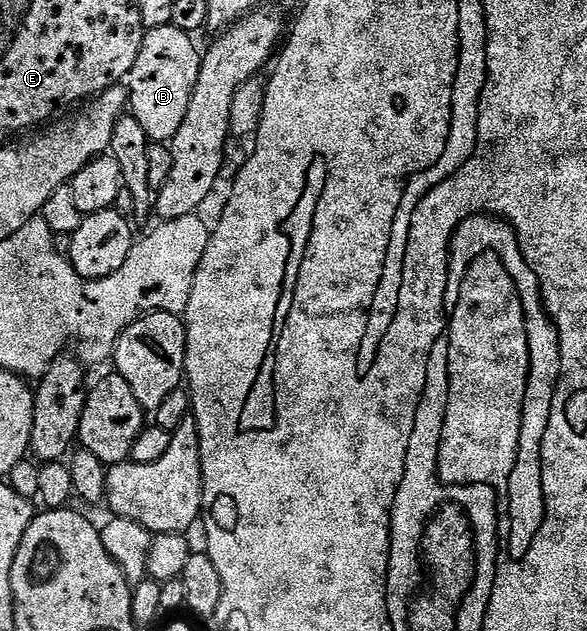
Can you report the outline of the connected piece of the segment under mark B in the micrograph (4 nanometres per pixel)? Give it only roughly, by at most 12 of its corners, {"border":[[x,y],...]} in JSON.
{"border":[[174,24],[148,29],[127,77],[150,141],[172,141],[202,58]]}

